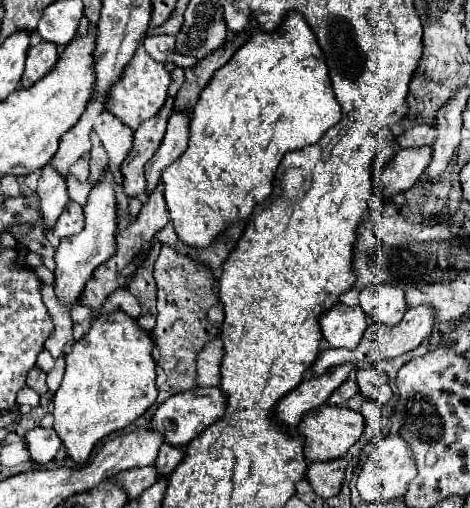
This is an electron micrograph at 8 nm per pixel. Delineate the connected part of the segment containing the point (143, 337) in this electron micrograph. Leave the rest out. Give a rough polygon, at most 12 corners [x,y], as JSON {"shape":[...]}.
{"shape":[[100,313],[66,355],[30,457],[86,463],[156,397],[156,343]]}

